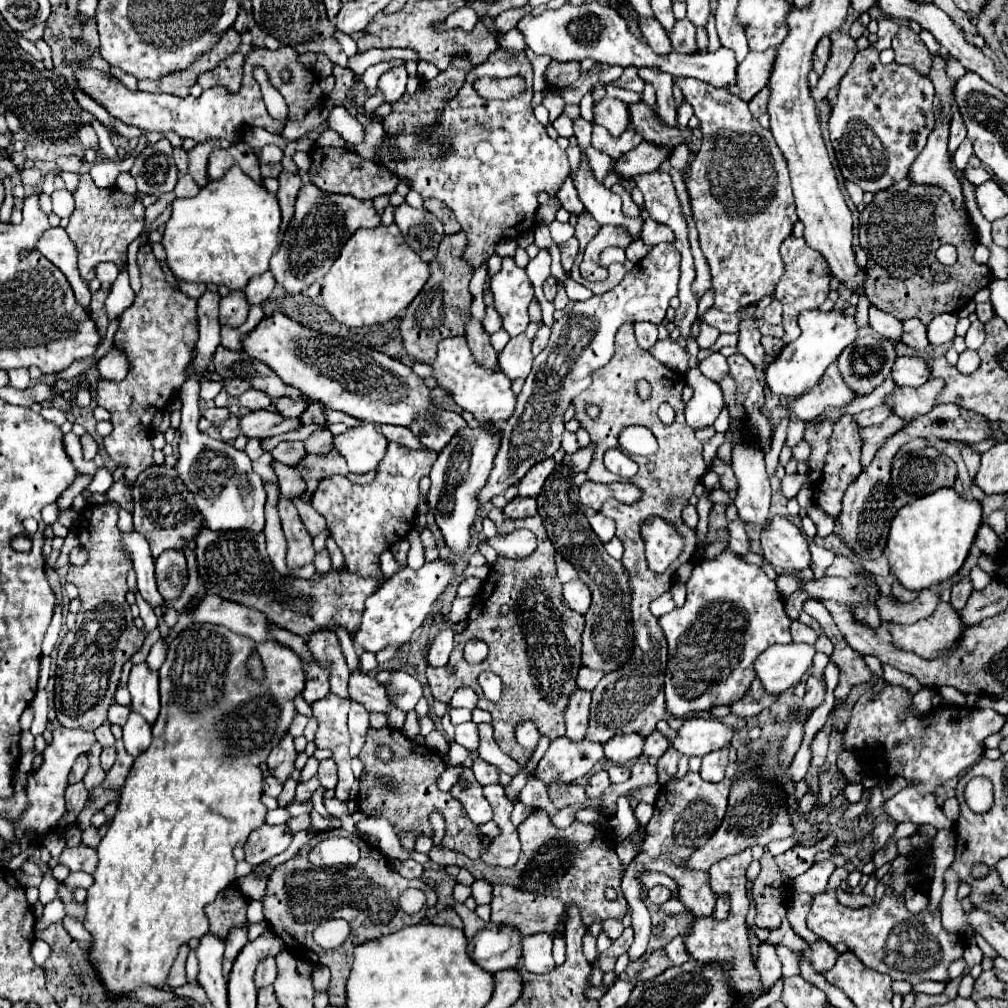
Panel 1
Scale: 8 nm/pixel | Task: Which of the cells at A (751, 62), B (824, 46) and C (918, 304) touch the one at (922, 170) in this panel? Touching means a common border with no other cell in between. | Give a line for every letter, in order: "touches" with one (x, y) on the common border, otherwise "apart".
A: apart
B: apart
C: touches (941, 188)

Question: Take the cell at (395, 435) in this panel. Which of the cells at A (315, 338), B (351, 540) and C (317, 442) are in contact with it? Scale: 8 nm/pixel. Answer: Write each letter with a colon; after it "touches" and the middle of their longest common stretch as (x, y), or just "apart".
A: touches (395, 425)
B: touches (405, 445)
C: apart

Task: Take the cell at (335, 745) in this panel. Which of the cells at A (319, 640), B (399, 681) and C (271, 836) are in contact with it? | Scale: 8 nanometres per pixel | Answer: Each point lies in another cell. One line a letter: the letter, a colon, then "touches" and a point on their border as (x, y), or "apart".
A: touches (339, 695)
B: apart
C: apart

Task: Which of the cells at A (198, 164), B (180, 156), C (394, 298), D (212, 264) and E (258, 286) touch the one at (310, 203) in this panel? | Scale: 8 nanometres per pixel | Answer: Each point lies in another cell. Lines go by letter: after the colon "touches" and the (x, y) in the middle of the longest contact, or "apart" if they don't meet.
A: apart
B: apart
C: touches (344, 245)
D: touches (275, 252)
E: touches (272, 276)

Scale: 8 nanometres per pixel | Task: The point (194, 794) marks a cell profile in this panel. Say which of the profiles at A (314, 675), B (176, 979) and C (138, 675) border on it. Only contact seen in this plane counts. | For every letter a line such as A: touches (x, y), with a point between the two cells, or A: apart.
A: touches (305, 682)
B: touches (173, 962)
C: touches (159, 697)

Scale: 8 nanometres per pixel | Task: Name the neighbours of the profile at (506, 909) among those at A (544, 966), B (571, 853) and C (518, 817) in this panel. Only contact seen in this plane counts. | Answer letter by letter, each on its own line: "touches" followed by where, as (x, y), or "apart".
A: touches (538, 933)
B: touches (538, 893)
C: apart

